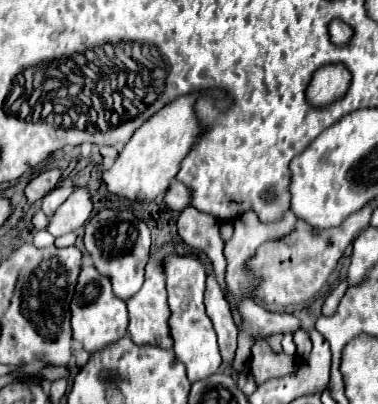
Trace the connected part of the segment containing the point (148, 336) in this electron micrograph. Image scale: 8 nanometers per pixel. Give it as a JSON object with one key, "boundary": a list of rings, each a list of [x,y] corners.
{"boundary":[[[147,263],[145,283],[137,295],[127,301],[129,311],[129,335],[135,343],[153,343],[161,349],[173,349],[173,339],[169,335],[169,305],[167,305],[167,291],[165,291],[165,275],[161,271],[161,263]]]}

